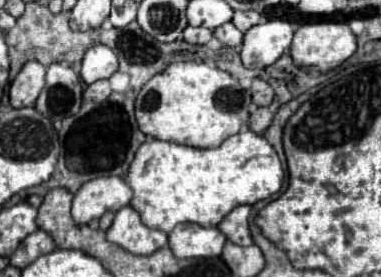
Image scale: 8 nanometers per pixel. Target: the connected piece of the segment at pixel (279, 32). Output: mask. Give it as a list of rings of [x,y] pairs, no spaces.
[[[269,20],[245,32],[241,60],[245,68],[275,64],[291,46],[293,26],[287,20]]]

